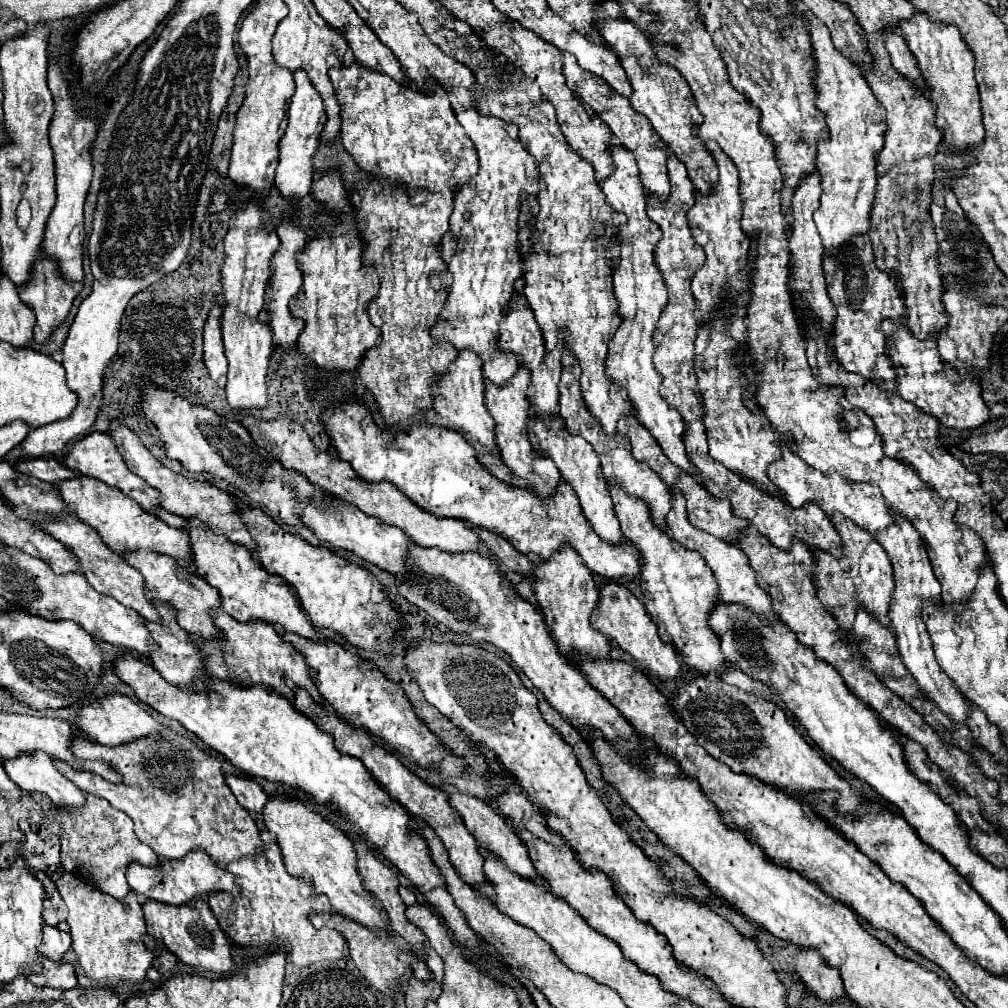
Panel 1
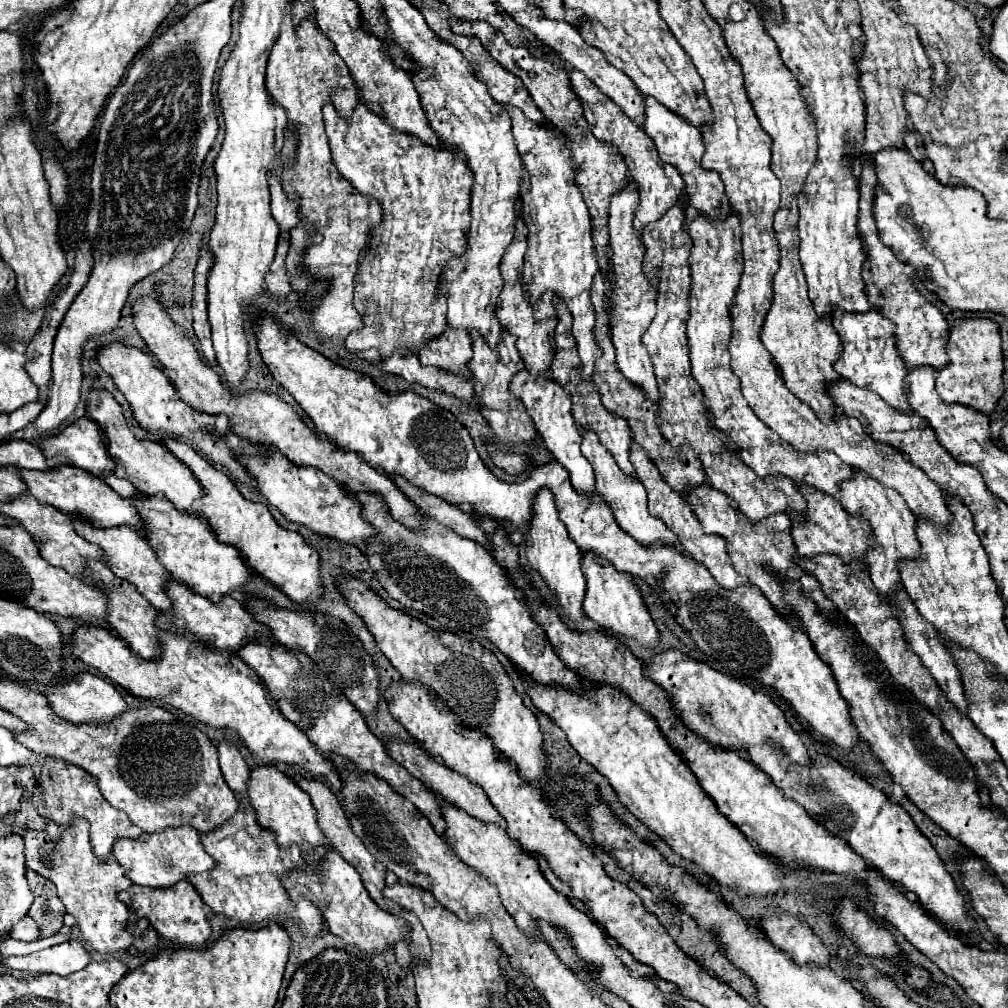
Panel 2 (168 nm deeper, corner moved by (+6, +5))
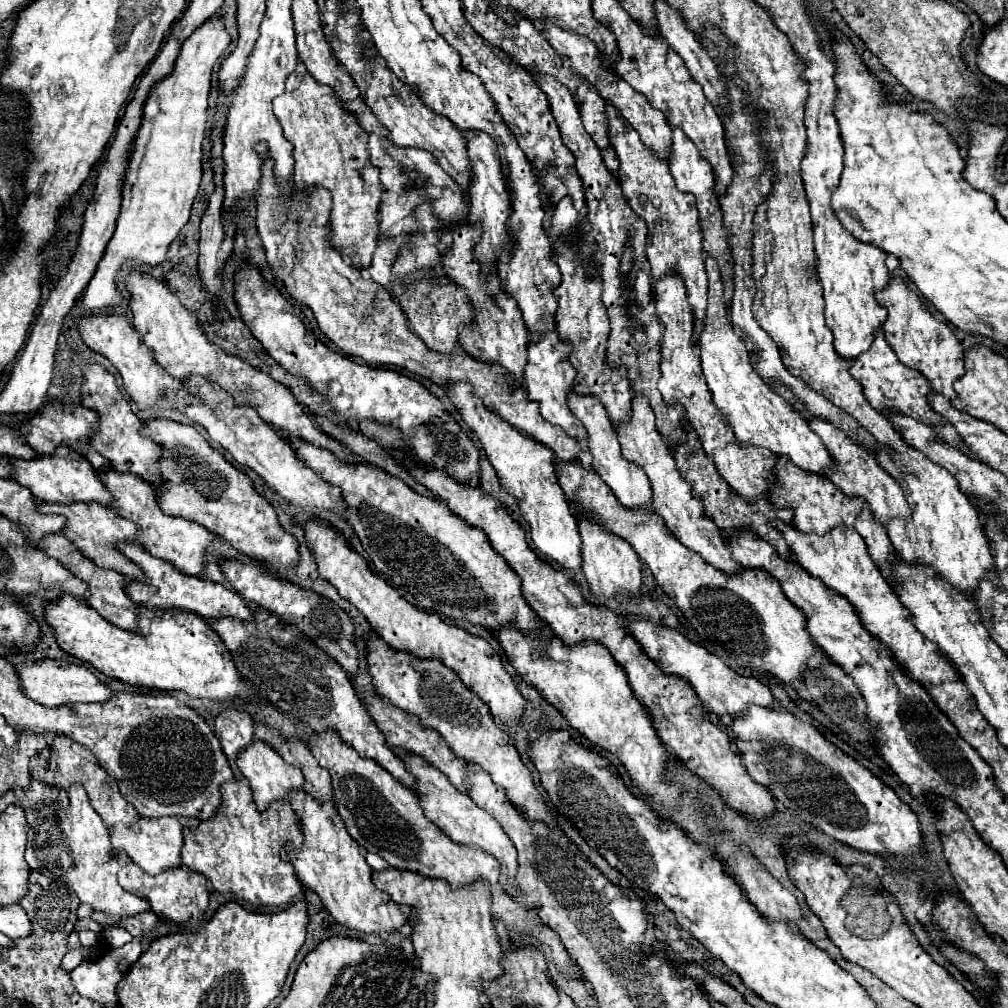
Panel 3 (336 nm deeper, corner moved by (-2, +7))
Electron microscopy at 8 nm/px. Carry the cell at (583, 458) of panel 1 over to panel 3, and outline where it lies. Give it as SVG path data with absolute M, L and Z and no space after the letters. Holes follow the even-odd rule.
M546 333L546 335L534 335L528 343L528 363L524 367L524 389L528 399L536 399L540 403L540 415L550 421L552 425L558 425L564 429L566 435L574 437L582 447L586 447L586 429L576 421L574 413L568 409L568 393L572 393L572 383L576 377L576 371L572 369L568 361L570 345L564 345L558 339L558 333Z

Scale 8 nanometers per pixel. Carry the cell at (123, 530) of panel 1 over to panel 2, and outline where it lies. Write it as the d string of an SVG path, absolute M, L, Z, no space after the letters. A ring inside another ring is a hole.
M60 465L50 471L28 471L20 469L20 477L24 479L28 493L34 495L42 505L52 505L58 511L66 515L78 515L96 527L118 527L118 525L128 525L136 531L140 529L140 515L132 501L120 497L116 491L112 491L100 477L88 475L88 471L80 471L78 467L68 467Z

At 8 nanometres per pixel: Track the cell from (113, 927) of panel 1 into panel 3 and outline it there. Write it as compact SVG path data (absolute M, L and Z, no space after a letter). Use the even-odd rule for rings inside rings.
M72 785L68 791L70 807L66 811L54 811L52 807L30 809L28 819L28 845L26 845L26 863L30 869L48 873L60 873L64 883L72 887L80 903L90 903L94 911L110 915L116 923L148 911L148 901L126 893L118 885L118 871L122 869L122 857L116 857L110 845L110 831L102 823L100 815L90 807L88 795L82 785ZM60 861L68 861L66 867L60 867Z

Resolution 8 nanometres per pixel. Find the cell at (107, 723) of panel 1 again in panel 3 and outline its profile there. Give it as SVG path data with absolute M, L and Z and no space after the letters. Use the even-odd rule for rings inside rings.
M44 659L40 663L28 663L16 667L24 685L24 693L32 697L36 703L46 707L60 707L60 705L74 705L74 703L104 703L114 697L112 689L102 683L88 667L68 663L62 659Z

